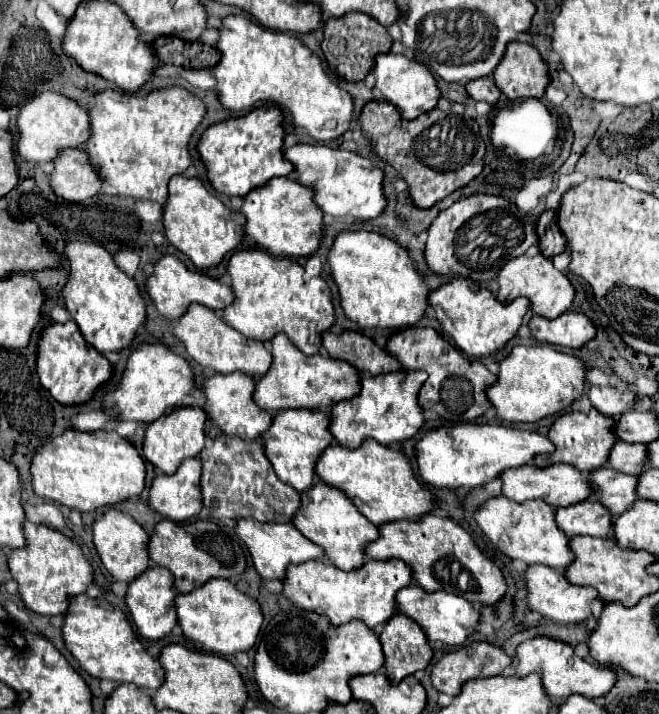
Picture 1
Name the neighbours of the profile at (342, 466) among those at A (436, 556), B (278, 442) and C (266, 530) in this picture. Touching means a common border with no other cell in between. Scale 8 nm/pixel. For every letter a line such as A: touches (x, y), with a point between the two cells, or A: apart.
A: touches (404, 519)
B: touches (319, 457)
C: apart

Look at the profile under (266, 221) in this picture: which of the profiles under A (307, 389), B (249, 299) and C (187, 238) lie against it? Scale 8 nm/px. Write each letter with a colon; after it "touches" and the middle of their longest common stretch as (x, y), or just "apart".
A: apart
B: touches (273, 255)
C: touches (243, 222)

